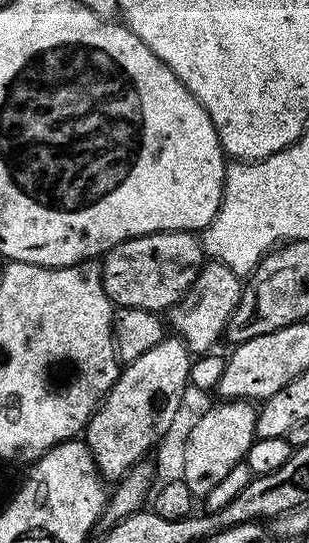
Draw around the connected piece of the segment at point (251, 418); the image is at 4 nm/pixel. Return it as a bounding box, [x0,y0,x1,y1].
[182,400,258,499]

